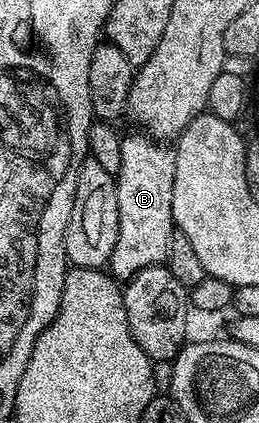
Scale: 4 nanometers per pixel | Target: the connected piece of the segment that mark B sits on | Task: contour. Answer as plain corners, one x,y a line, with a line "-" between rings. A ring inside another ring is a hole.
139,134
140,136
124,135
121,139
121,166
115,176
116,192
117,192
117,218
120,226
117,227
116,245
113,247
112,256
109,261
110,275
118,278
120,281
126,282
131,277
137,275
141,270
145,270
154,264
163,264
167,258
167,251
169,250
169,242
171,235
176,232
175,219
173,218
173,178
175,177
175,154
174,151
166,143
160,142
146,134

